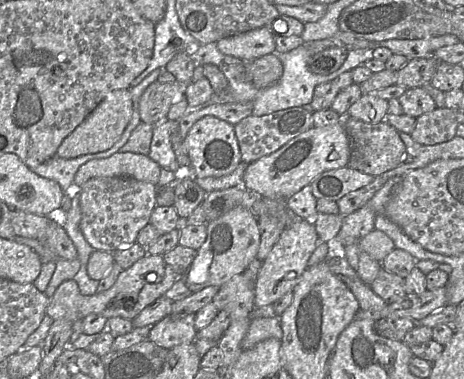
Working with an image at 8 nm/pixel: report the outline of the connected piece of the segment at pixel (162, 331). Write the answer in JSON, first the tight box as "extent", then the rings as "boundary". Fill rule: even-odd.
{"extent":[149,315,198,350],"boundary":[[[168,315],[149,328],[150,341],[167,350],[182,344],[194,343],[198,338],[195,315]]]}

